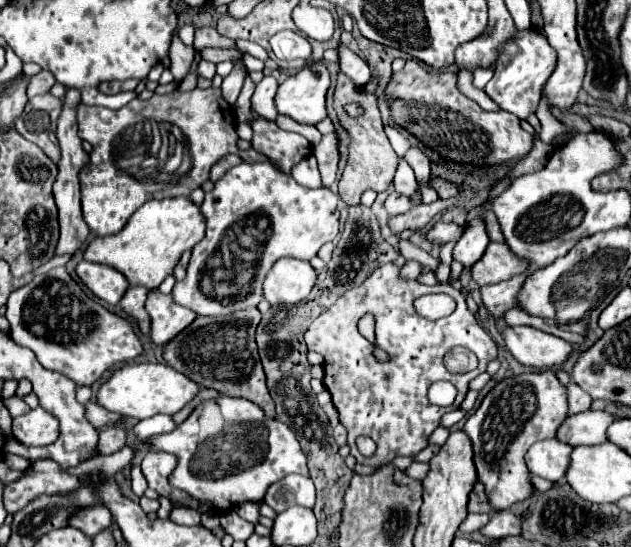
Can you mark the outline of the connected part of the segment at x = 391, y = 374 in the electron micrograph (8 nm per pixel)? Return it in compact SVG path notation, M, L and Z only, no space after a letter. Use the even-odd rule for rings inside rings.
M386 263L382 267L378 267L362 285L348 289L328 311L324 311L306 331L304 341L308 345L308 351L316 351L324 357L324 387L330 391L332 395L332 403L340 415L340 423L346 427L348 431L348 445L350 445L350 453L356 457L356 463L360 465L368 465L368 467L382 467L392 463L398 455L418 455L422 449L428 447L428 439L432 435L432 431L440 425L440 419L444 413L454 411L462 405L466 393L468 393L468 383L486 371L486 365L490 361L496 359L496 343L492 341L492 337L480 327L480 323L476 321L476 317L468 311L466 307L466 299L462 297L460 291L452 289L450 285L422 285L418 279L404 279L400 277L400 267L396 263ZM426 293L446 293L456 301L456 309L452 315L430 321L424 319L416 313L414 309L414 299L426 295ZM364 315L374 315L376 319L376 343L370 343L366 337L360 335L358 331L358 321ZM462 345L466 349L470 349L472 353L476 353L478 357L478 367L470 373L464 375L452 375L448 373L448 369L444 367L442 359L444 355L456 347ZM374 349L382 349L388 353L388 361L378 361L374 357ZM436 381L450 381L456 389L456 401L450 407L440 407L440 405L432 405L428 401L428 387ZM360 435L368 435L376 441L376 455L374 457L362 457L356 449L356 439Z

